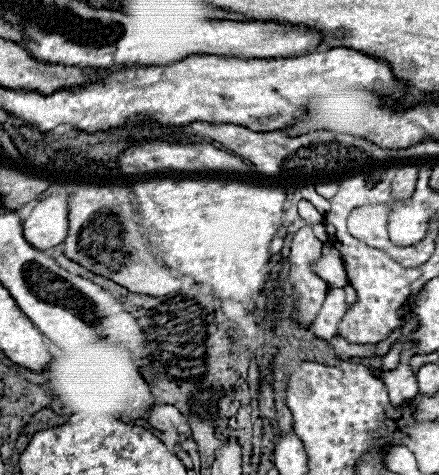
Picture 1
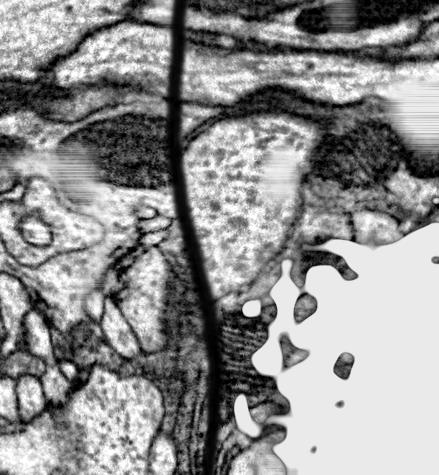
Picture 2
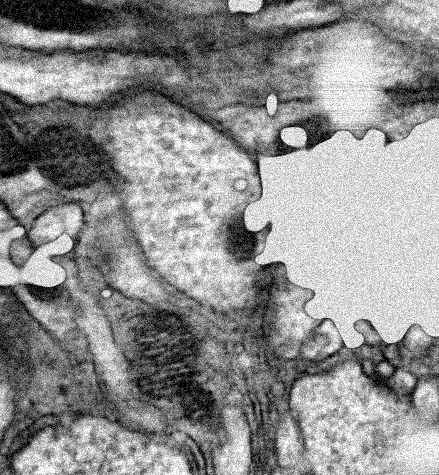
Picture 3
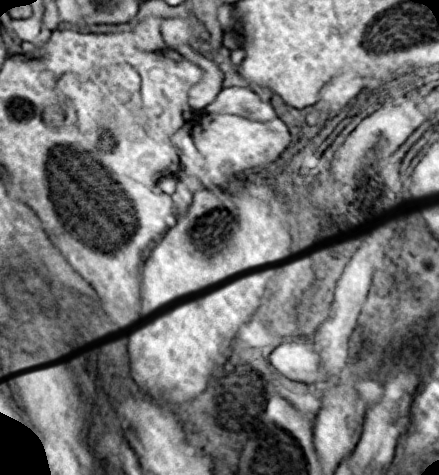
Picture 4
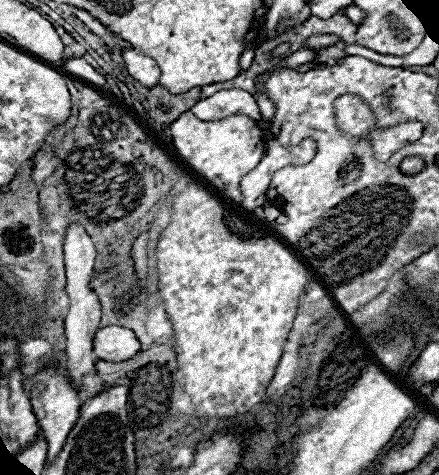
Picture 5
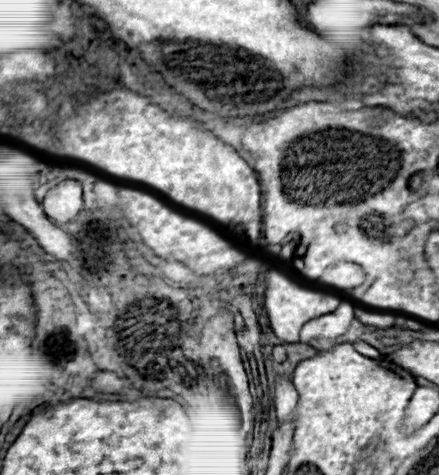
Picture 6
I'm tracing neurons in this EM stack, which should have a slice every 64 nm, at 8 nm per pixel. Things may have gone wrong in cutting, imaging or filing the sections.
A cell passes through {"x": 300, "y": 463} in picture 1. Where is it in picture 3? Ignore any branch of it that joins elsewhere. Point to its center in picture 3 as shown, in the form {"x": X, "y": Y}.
{"x": 289, "y": 440}

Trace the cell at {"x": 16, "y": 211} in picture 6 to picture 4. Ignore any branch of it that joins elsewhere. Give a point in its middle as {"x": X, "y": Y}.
{"x": 331, "y": 335}

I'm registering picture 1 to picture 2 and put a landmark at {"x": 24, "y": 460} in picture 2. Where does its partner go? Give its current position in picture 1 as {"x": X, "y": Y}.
{"x": 438, "y": 445}

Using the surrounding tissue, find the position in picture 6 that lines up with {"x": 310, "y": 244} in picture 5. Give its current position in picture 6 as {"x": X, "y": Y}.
{"x": 302, "y": 189}

